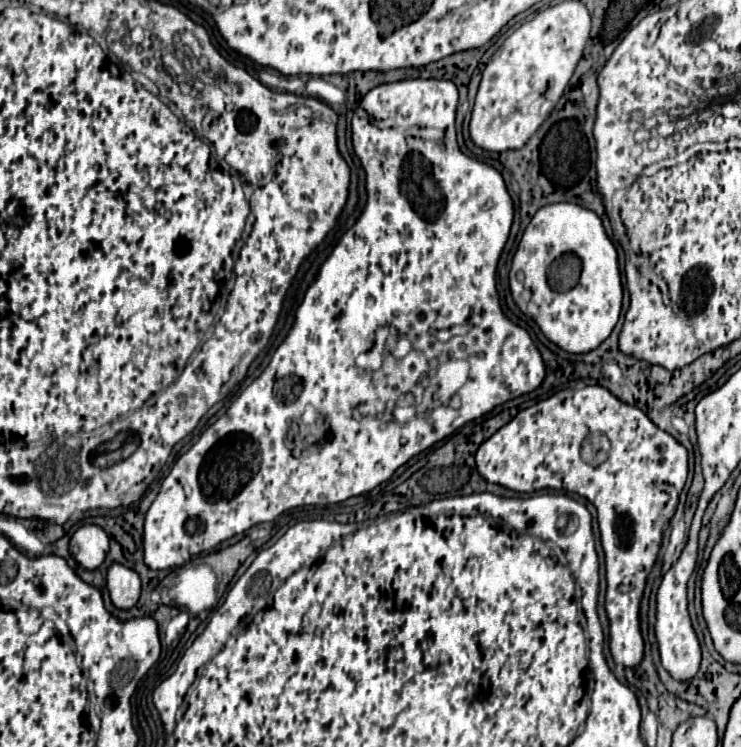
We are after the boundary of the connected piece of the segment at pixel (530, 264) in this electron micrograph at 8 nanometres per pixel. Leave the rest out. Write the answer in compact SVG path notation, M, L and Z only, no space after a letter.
M572 202L542 206L530 220L510 268L510 290L524 314L536 320L542 332L562 350L582 354L598 348L614 330L622 308L622 280L618 252L596 212Z

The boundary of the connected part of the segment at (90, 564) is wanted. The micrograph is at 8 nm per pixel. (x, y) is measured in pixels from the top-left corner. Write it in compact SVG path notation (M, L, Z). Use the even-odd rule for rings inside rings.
M84 524L72 534L70 554L80 566L88 570L98 568L104 562L106 552L108 552L108 534L100 526Z

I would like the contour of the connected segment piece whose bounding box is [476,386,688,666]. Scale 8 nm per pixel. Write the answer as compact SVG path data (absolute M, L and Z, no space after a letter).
M586 386L582 390L572 390L572 388L564 388L556 394L552 394L546 400L536 402L534 406L518 412L516 418L512 418L506 426L502 426L494 436L490 436L476 452L476 466L478 472L494 484L502 484L510 490L516 492L534 492L534 490L542 490L542 488L554 488L554 490L570 490L576 492L584 498L588 498L596 510L598 510L598 526L600 526L600 540L602 540L602 548L604 548L604 556L606 556L606 582L608 582L608 590L606 590L606 612L608 612L608 622L610 622L610 652L616 660L616 664L622 666L636 666L642 660L644 654L644 640L640 634L640 622L638 622L638 610L640 610L640 600L642 600L642 592L644 592L644 584L646 584L646 576L652 570L656 556L658 556L658 548L662 542L662 526L672 518L676 506L678 506L678 496L684 488L686 482L686 474L688 474L688 452L686 448L668 432L660 430L640 408L630 406L622 400L618 400L610 390L606 390L604 386Z

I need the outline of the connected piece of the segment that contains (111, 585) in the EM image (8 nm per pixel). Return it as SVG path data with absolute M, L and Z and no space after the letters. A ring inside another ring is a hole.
M114 562L108 568L106 586L108 586L110 598L112 598L116 608L128 610L140 598L140 576L138 576L138 572L120 564L120 562Z

